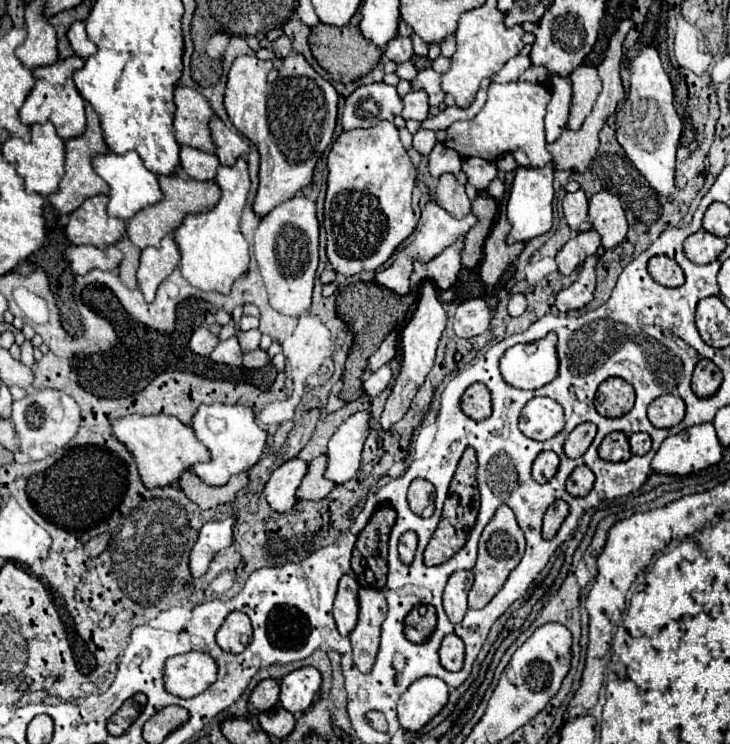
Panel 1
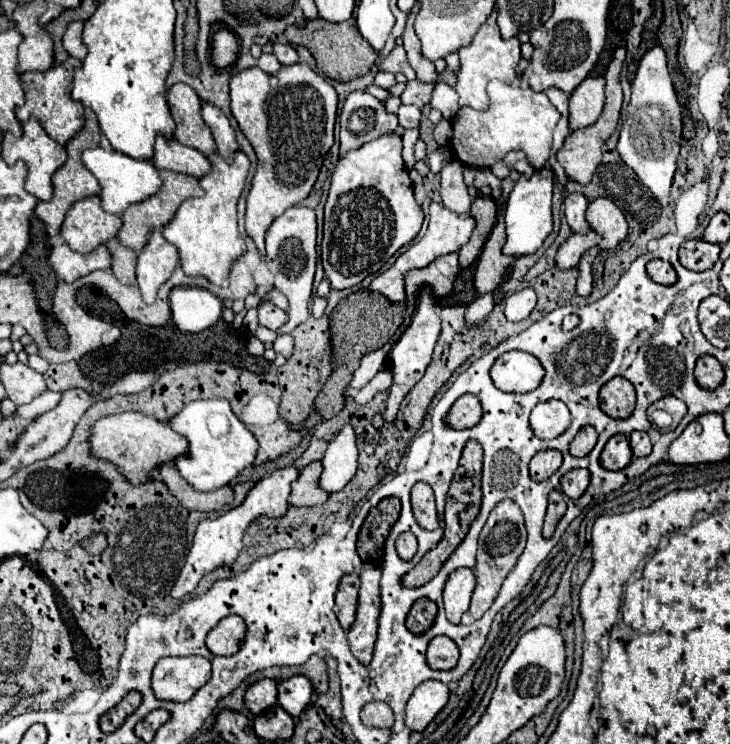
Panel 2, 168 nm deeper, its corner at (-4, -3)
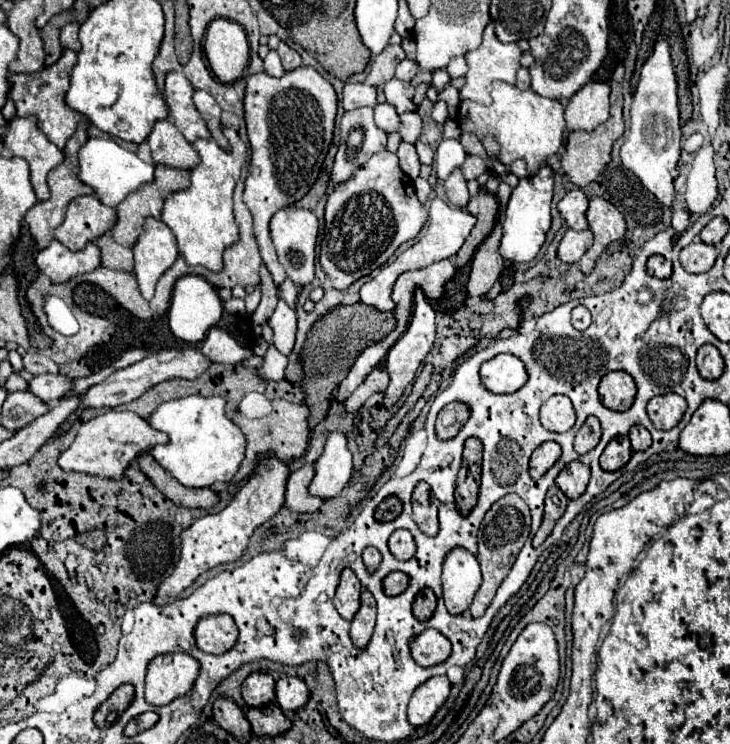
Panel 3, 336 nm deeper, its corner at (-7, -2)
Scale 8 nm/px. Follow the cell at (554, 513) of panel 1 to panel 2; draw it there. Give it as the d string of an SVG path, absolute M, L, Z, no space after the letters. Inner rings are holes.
M559 490L549 492L549 508L547 508L547 516L545 516L545 524L543 524L543 538L551 538L557 522L561 520L561 516L567 510L567 502L565 496Z

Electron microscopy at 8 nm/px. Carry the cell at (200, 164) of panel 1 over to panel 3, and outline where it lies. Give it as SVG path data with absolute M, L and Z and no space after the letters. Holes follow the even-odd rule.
M158 121L148 135L152 159L156 165L168 165L176 169L194 169L200 163L198 151L184 139L184 135L166 121Z

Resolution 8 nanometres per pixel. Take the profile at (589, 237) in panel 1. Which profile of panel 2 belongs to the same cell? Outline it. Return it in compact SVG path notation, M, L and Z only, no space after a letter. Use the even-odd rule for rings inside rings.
M591 230L589 234L571 234L571 236L559 246L559 250L557 250L557 258L555 258L557 266L559 266L561 270L575 268L575 266L579 264L581 256L583 256L589 248L597 246L599 240L601 240L601 236L599 236L597 232L593 232L593 230Z

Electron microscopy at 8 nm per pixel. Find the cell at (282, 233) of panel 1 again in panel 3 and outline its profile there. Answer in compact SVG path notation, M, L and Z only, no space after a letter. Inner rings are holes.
M286 207L274 213L270 221L270 233L272 243L278 253L278 261L282 263L286 275L296 283L298 289L304 289L314 281L314 249L316 249L316 237L318 237L318 219L308 209L298 207Z

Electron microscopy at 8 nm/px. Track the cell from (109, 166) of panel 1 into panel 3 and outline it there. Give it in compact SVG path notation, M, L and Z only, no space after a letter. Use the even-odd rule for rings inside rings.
M88 139L82 145L78 159L80 159L80 173L78 173L80 181L90 185L96 191L98 199L112 209L116 209L118 203L122 203L132 191L140 189L144 183L152 183L154 179L152 163L140 161L136 153L122 149L112 139Z

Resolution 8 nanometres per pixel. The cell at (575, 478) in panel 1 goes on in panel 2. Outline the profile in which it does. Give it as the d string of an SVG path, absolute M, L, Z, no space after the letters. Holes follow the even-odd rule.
M585 468L571 470L571 472L567 472L567 474L559 480L559 490L561 490L563 494L567 494L569 498L579 498L579 496L587 490L589 478L591 478L591 474L589 474L589 470L585 470Z

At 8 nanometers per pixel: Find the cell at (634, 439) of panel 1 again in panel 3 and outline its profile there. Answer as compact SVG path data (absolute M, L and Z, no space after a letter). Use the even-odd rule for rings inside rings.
M642 425L632 427L628 433L628 439L632 443L632 451L646 451L652 445L652 437L650 437L648 429Z

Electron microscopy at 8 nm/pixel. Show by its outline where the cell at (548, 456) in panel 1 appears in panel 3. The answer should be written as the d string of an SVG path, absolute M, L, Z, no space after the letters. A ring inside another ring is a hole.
M548 441L548 443L542 443L540 447L536 447L536 451L530 457L532 479L540 479L560 459L560 455L562 455L562 449L554 441Z

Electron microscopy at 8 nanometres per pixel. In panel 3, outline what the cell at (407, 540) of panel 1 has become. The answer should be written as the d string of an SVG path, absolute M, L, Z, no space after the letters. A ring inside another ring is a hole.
M406 529L394 531L392 537L390 537L390 541L388 541L388 545L390 545L392 555L396 559L400 559L400 561L408 561L416 553L416 541L414 541L412 533L406 531Z

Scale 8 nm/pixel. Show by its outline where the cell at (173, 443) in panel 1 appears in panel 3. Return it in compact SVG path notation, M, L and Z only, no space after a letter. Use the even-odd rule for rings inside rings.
M108 411L82 423L74 443L58 459L64 471L80 471L88 475L100 475L108 479L122 479L136 455L148 453L154 445L168 443L168 435L156 431L144 417L132 411Z

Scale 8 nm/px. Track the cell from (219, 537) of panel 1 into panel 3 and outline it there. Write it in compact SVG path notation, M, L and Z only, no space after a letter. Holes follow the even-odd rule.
M264 457L260 459L254 475L248 479L248 483L236 493L236 497L230 501L228 507L224 507L216 515L204 515L196 519L184 533L182 533L182 553L180 561L174 567L174 573L162 581L158 587L158 595L168 595L168 597L178 597L184 589L188 589L202 573L208 569L222 565L222 563L232 563L238 561L248 547L248 539L252 531L266 523L270 517L274 517L280 507L284 505L284 493L286 493L286 481L288 481L290 469L286 463L274 459L274 457Z

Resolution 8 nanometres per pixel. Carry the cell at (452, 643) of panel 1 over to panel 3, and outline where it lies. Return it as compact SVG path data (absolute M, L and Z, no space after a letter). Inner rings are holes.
M426 629L414 637L410 643L412 657L422 667L432 667L448 659L452 653L452 643L436 629Z

